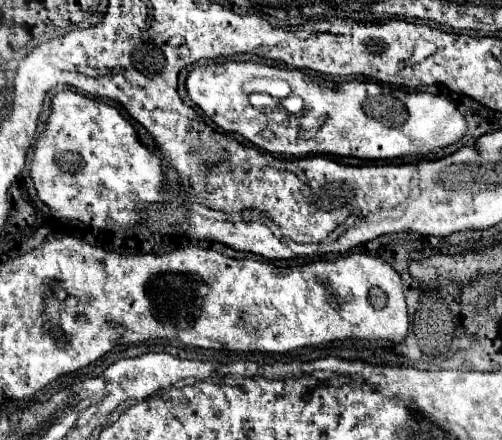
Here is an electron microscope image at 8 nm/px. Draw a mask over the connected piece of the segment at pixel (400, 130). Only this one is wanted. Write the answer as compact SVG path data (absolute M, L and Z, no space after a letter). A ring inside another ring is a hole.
M222 62L222 64L204 64L196 66L186 80L188 96L194 104L202 108L206 116L210 116L224 132L234 132L244 136L256 148L282 154L292 158L304 156L340 156L340 158L358 158L358 160L398 160L406 156L428 156L446 146L458 144L466 130L468 122L458 112L458 108L444 96L430 92L406 92L378 82L330 82L324 78L308 76L300 70L268 66L260 62ZM254 78L280 78L286 80L294 94L304 100L304 110L300 114L288 114L284 108L268 108L258 110L248 104L248 94L244 92L244 84Z

